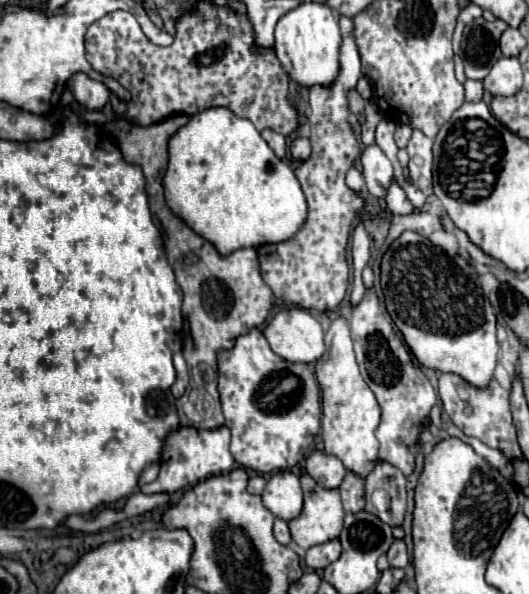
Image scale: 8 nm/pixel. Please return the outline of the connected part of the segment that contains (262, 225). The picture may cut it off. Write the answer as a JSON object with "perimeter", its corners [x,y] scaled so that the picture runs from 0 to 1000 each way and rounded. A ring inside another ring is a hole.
{"perimeter":[[[391,182],[369,192],[357,209],[342,212],[319,232],[319,283],[308,300],[312,337],[323,357],[342,367],[369,394],[399,407],[418,431],[433,431],[452,418],[490,418],[497,411],[527,411],[554,401],[580,370],[580,340],[561,296],[546,276],[520,263],[490,219],[440,195],[433,182]]]}

